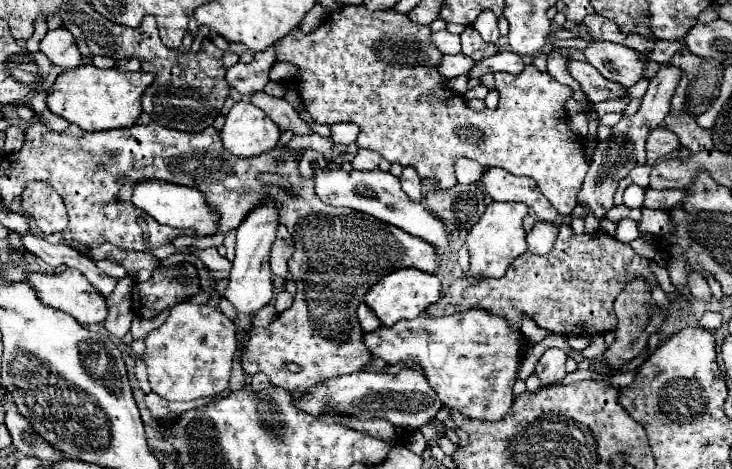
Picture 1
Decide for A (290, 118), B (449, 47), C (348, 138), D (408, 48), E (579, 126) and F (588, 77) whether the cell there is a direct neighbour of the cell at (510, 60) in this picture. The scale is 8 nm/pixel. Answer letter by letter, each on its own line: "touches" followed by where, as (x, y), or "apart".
A: apart
B: apart
C: apart
D: touches (510, 72)
E: apart
F: apart

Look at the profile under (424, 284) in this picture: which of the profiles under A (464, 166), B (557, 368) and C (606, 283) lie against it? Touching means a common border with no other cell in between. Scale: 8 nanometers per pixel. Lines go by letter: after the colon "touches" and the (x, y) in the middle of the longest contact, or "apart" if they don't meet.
A: apart
B: apart
C: touches (433, 303)

